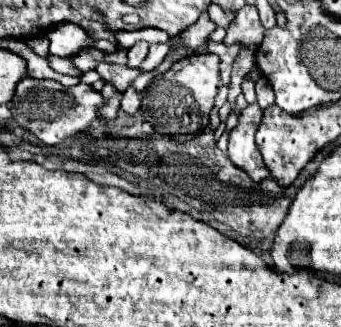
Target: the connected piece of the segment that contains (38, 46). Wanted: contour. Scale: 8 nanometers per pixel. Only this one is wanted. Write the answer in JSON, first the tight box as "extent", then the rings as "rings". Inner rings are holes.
{"extent":[24,36,48,58],"rings":[[[40,36],[40,38],[28,38],[24,40],[28,48],[32,48],[38,56],[42,58],[48,58],[48,38],[46,36]]]}

